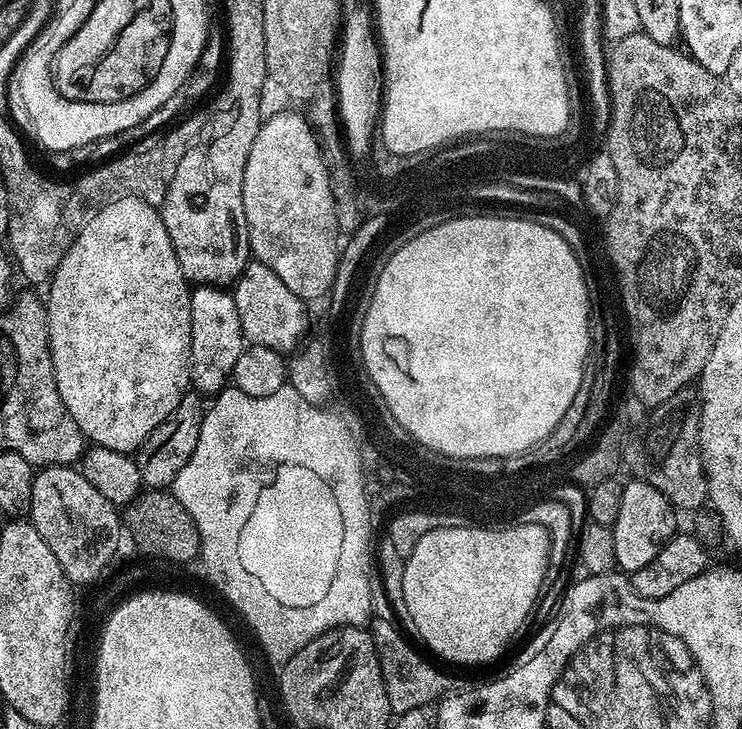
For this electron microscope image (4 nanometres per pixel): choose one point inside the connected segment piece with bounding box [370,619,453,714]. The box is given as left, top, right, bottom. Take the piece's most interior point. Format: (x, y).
(411, 682)

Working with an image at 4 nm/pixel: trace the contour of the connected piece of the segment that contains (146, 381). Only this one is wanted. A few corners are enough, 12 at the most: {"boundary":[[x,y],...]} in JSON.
{"boundary":[[111,200],[47,285],[58,394],[135,453],[189,395],[159,211]]}

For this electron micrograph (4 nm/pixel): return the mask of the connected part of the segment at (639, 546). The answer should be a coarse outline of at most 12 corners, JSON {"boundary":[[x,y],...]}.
{"boundary":[[639,478],[624,484],[616,563],[642,570],[677,535],[677,509]]}

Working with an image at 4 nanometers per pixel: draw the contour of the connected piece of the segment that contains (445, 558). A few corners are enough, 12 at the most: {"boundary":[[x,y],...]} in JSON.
{"boundary":[[542,526],[430,530],[404,561],[411,627],[488,664],[548,580]]}

